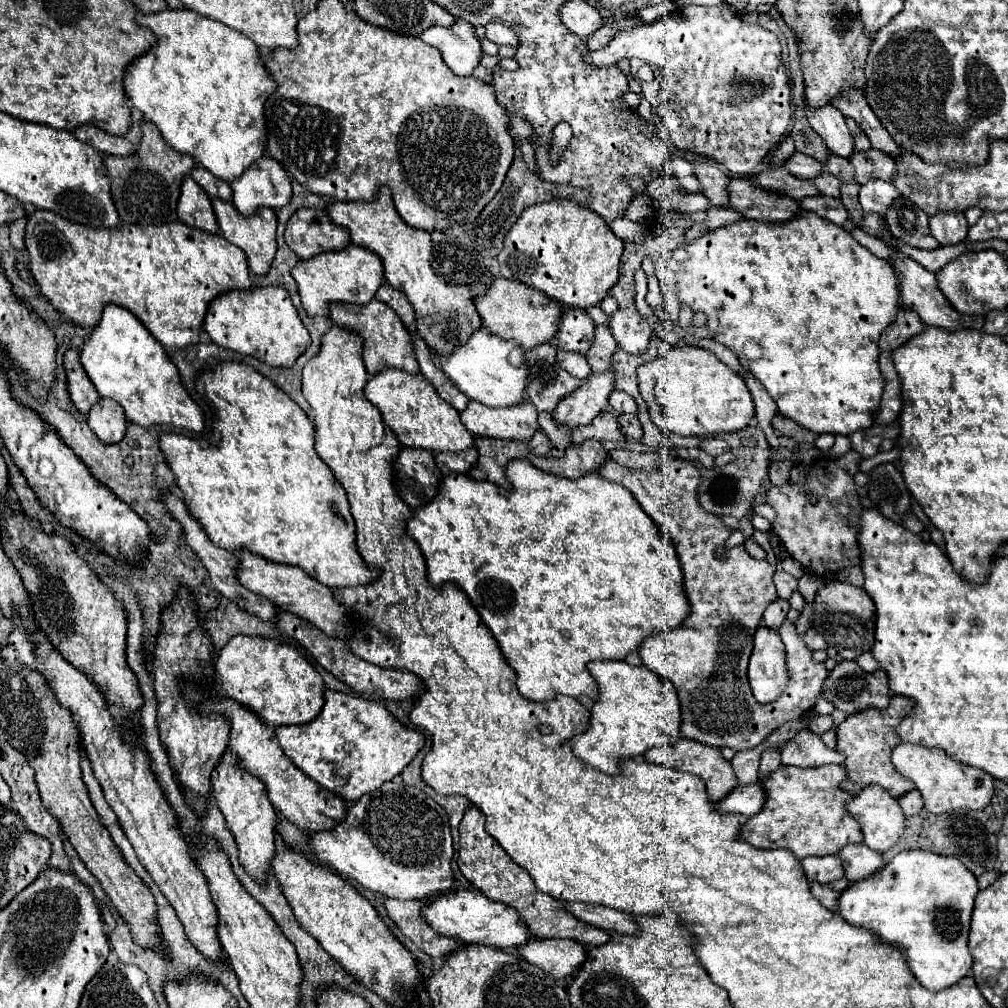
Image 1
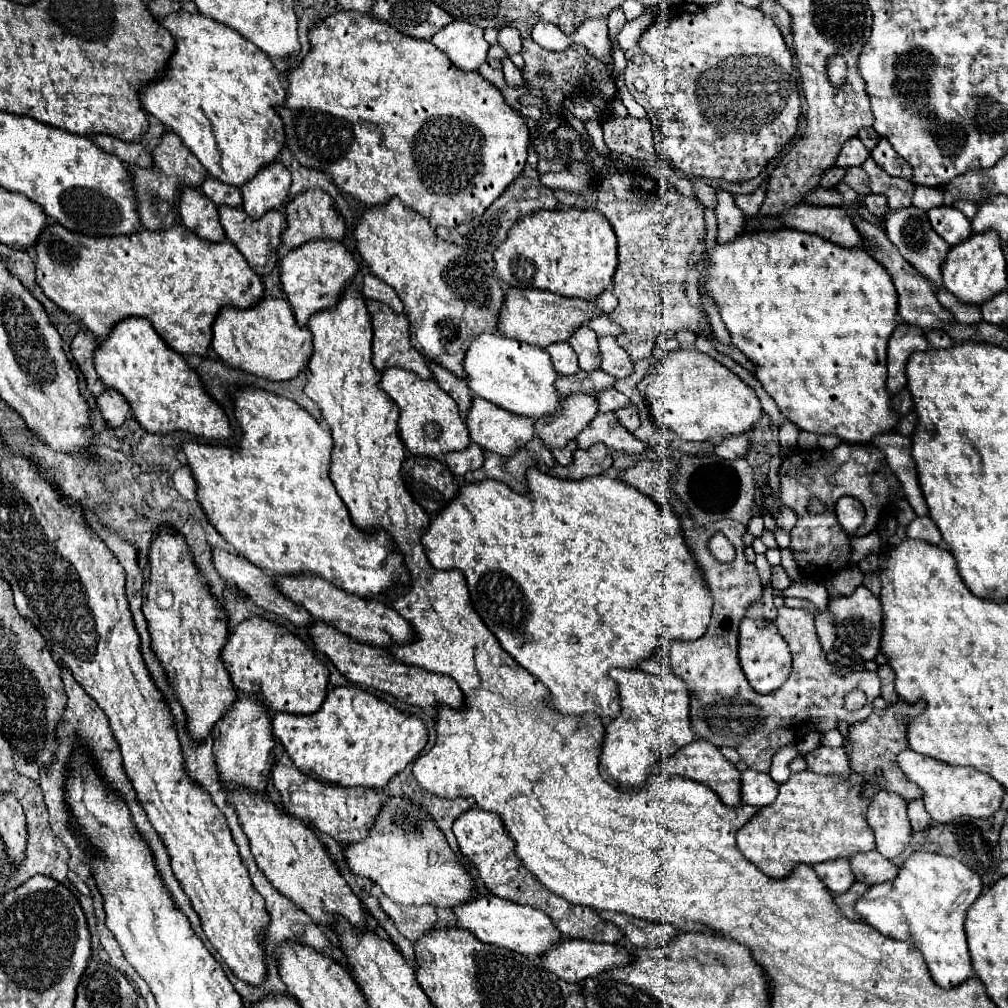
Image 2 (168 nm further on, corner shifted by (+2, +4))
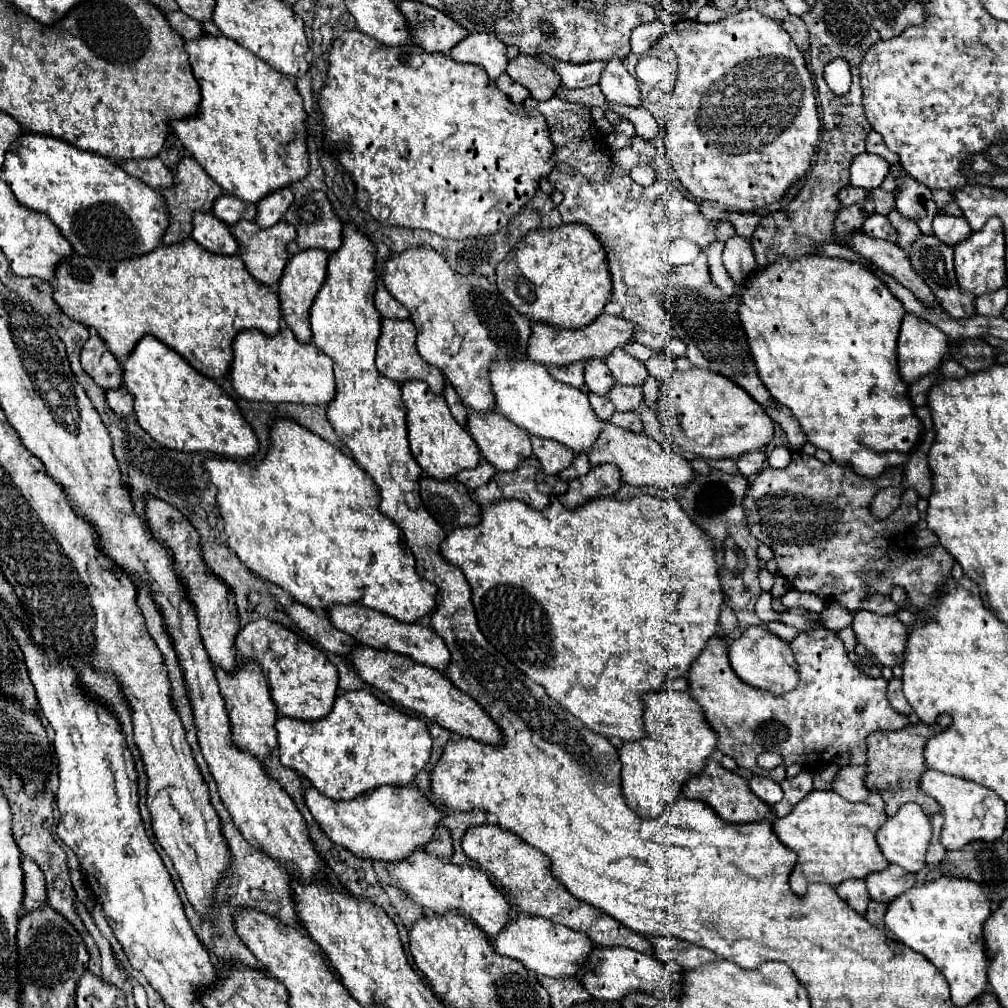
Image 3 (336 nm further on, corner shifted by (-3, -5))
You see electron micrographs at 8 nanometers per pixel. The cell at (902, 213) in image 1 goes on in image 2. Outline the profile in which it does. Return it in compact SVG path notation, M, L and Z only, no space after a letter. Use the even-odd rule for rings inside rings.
M915 206L889 210L887 220L885 220L885 232L887 232L889 240L897 246L901 256L907 258L909 264L913 264L925 276L929 276L935 282L935 286L943 288L943 284L941 284L941 264L943 264L943 260L949 252L949 244L943 242L943 238L939 238L939 234L935 234L935 230L931 230L931 222L929 222L925 210L919 210Z

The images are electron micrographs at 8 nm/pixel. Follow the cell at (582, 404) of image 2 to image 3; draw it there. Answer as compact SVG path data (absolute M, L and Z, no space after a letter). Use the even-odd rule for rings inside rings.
M532 437L532 451L538 457L546 475L556 475L558 471L564 471L574 459L572 451L560 447L560 443L556 441L548 441L542 437Z

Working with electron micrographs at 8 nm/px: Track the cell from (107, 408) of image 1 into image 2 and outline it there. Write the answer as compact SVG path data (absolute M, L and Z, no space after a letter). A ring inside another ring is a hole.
M107 388L99 398L97 398L97 408L101 412L101 418L109 428L119 428L127 416L129 416L129 404L127 400L117 392Z

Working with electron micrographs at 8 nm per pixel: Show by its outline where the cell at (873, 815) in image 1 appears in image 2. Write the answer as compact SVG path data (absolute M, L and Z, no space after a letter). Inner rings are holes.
M879 790L871 798L865 816L875 832L877 850L889 860L899 856L913 832L907 818L907 802L897 794Z

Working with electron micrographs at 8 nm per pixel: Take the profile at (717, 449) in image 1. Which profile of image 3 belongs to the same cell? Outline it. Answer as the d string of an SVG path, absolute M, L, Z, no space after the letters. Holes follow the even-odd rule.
M762 449L752 451L752 453L748 453L736 461L736 465L744 477L750 477L750 475L756 475L758 471L762 471L764 463L766 463L766 453Z

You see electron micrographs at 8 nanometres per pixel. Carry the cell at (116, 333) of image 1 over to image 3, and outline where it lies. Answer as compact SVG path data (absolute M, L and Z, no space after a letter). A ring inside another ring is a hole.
M152 335L140 339L126 359L122 385L134 395L134 411L140 427L168 449L184 453L208 451L234 459L246 459L260 449L236 401L216 381L198 373L182 355Z

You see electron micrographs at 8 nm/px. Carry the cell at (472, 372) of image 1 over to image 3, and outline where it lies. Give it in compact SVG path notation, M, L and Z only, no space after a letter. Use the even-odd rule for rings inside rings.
M528 359L522 361L496 361L492 363L490 383L496 395L498 413L508 417L518 427L526 429L530 435L552 439L568 447L574 455L590 453L594 441L604 429L604 421L600 421L588 403L588 395L582 389L568 387L548 375L546 367L532 363Z

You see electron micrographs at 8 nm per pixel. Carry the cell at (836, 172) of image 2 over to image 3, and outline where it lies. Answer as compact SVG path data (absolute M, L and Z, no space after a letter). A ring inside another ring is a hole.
M846 187L844 191L840 191L840 203L844 205L844 207L848 207L848 205L854 205L854 203L864 203L866 201L866 195L868 195L868 191L864 191L864 189L860 189L860 187Z

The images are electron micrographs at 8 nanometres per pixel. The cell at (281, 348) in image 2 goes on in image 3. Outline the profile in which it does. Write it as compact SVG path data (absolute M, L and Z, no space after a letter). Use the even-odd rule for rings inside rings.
M290 329L280 331L276 337L266 337L260 331L242 331L234 341L234 363L230 369L234 391L248 401L266 403L298 403L298 405L322 405L326 407L336 395L336 381L332 371L332 359L318 351L312 343L298 343Z

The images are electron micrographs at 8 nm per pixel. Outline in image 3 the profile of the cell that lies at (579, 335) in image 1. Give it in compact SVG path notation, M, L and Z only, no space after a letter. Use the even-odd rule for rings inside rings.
M604 361L586 363L586 387L590 391L594 391L598 395L608 395L614 385L616 385L616 381Z

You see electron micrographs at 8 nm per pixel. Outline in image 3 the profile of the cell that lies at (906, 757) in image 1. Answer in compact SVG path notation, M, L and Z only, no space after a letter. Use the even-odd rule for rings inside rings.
M928 769L922 775L922 789L942 805L944 825L940 843L948 851L960 851L972 841L996 841L1002 837L1006 829L1006 803L994 791L934 769Z

